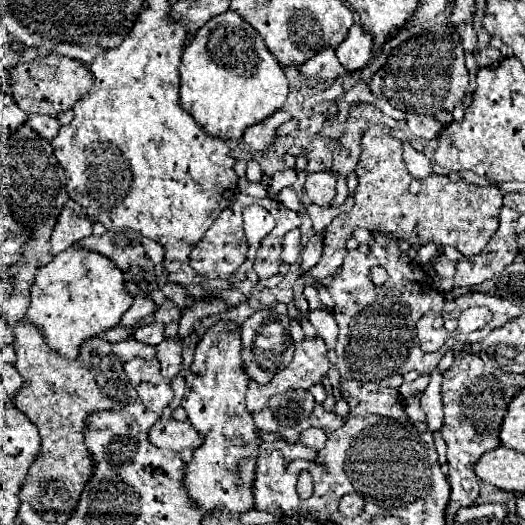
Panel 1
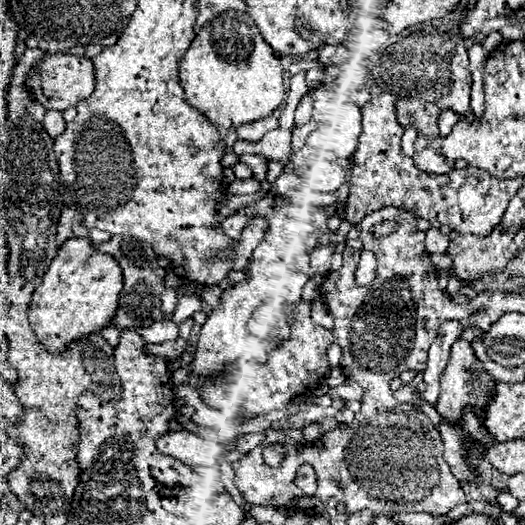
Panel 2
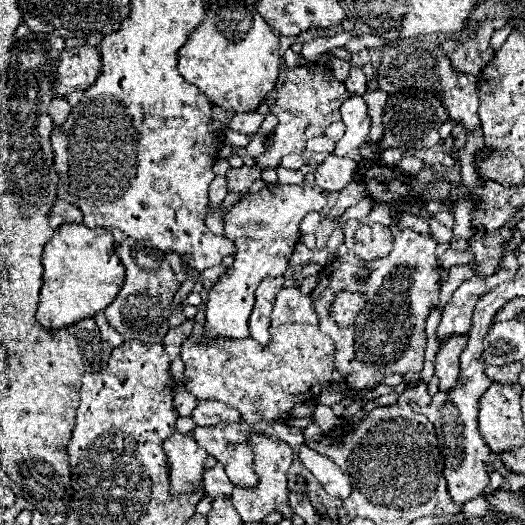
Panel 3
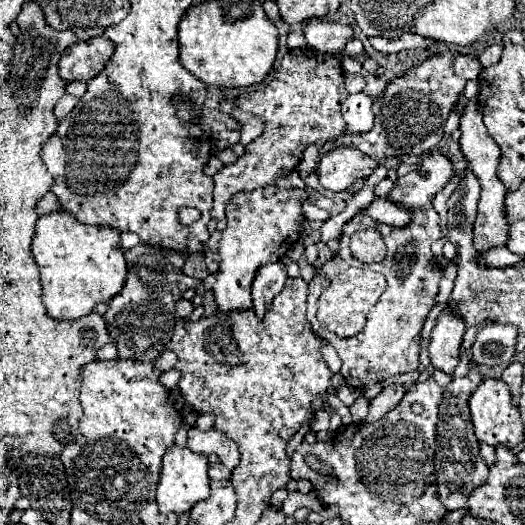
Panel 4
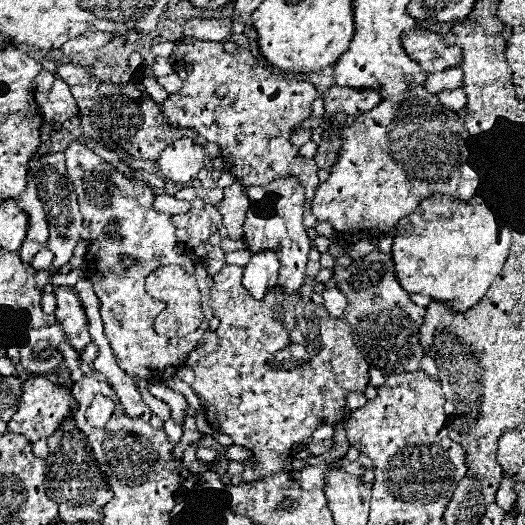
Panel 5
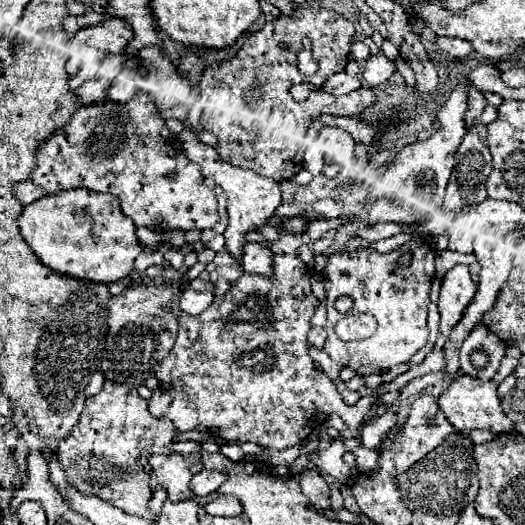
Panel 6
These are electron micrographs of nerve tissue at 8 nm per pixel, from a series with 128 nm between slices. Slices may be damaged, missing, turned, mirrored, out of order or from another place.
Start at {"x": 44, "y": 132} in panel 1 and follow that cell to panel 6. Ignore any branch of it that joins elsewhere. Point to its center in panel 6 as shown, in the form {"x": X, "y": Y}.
{"x": 89, "y": 93}

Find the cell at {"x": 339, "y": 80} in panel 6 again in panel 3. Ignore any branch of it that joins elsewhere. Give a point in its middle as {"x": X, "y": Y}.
{"x": 356, "y": 86}

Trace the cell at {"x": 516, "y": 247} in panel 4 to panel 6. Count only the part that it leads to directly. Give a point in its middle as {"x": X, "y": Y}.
{"x": 495, "y": 219}

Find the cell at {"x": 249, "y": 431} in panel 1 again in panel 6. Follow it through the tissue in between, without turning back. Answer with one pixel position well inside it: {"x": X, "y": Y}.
{"x": 252, "y": 201}

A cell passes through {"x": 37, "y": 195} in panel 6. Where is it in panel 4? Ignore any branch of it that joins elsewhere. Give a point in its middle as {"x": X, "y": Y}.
{"x": 49, "y": 204}

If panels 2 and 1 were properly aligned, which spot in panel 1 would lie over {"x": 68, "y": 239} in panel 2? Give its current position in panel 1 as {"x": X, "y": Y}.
{"x": 69, "y": 234}

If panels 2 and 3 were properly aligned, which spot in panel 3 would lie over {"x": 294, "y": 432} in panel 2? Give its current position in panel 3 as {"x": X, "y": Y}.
{"x": 293, "y": 437}

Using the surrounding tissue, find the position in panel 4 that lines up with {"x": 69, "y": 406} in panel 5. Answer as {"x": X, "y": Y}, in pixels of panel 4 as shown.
{"x": 455, "y": 406}

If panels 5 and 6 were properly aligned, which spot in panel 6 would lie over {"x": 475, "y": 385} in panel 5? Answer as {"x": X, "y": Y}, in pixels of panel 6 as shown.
{"x": 53, "y": 387}

